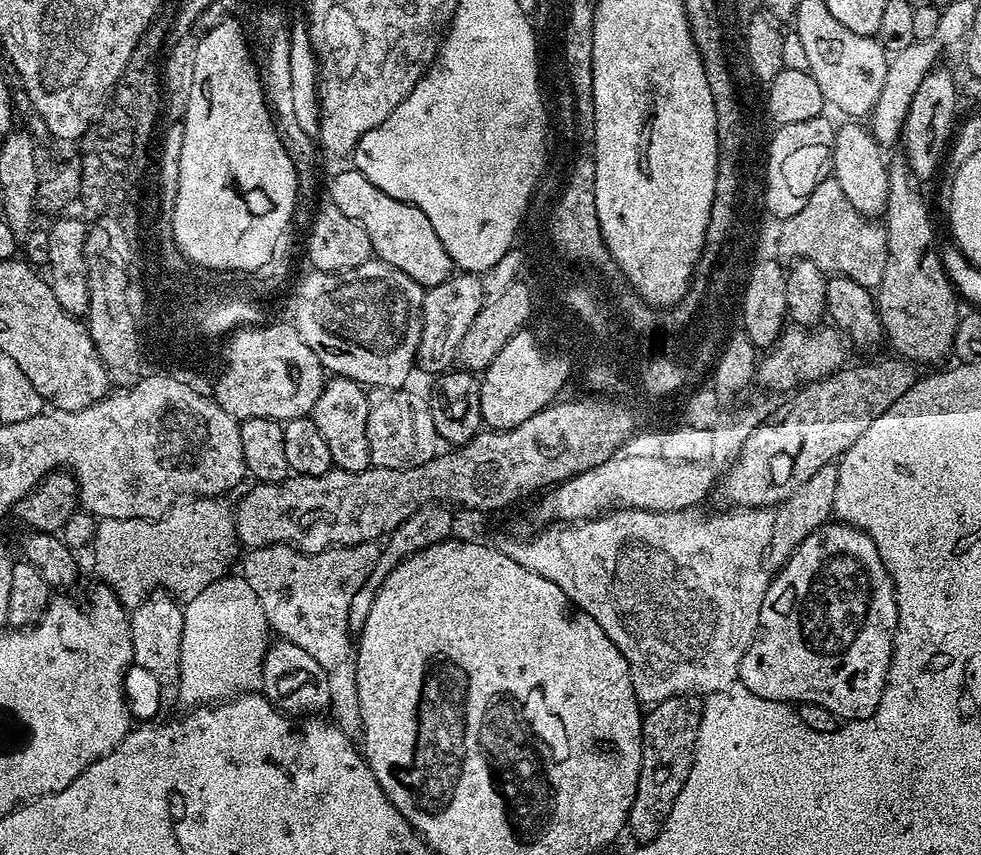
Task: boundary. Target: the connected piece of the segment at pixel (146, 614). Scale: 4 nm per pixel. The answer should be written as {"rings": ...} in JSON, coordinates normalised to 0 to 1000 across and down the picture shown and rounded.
{"rings":[[[167,689],[153,694],[131,719],[134,727],[134,760],[136,778],[153,784],[163,800],[163,828],[170,833],[183,819],[183,772],[186,732],[188,731],[187,710],[178,698]]]}

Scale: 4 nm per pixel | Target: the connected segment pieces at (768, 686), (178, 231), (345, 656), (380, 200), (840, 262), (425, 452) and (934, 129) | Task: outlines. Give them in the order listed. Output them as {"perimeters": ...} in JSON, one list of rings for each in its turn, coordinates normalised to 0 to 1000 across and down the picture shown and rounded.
{"perimeters":[[[[859,611],[839,613],[834,620],[830,620],[830,625],[826,625],[826,629],[822,629],[822,634],[818,634],[818,639],[813,639],[813,643],[809,643],[806,653],[784,677],[781,699],[777,699],[775,738],[756,770],[753,799],[758,800],[760,807],[773,812],[773,816],[798,819],[811,826],[817,823],[842,826],[842,830],[846,830],[860,844],[887,840],[887,835],[893,833],[895,821],[899,816],[899,807],[903,802],[907,770],[909,768],[909,744],[913,739],[914,723],[913,691],[909,684],[907,671],[895,648],[895,639],[891,639],[889,630],[878,618],[872,618],[870,613]]],[[[230,22],[226,34],[215,37],[212,47],[202,47],[196,123],[190,129],[188,189],[181,194],[180,234],[176,239],[173,265],[180,291],[201,315],[261,320],[269,308],[276,306],[290,281],[290,265],[302,248],[306,213],[273,125],[267,85],[253,57],[253,42],[243,23]]],[[[380,634],[377,636],[356,636],[345,641],[333,641],[331,646],[306,646],[291,636],[276,636],[270,641],[258,641],[252,647],[249,655],[247,673],[249,678],[263,695],[263,704],[267,704],[267,713],[273,724],[274,736],[284,747],[300,751],[324,779],[335,784],[347,781],[351,775],[356,775],[361,763],[361,744],[355,737],[357,723],[357,704],[361,704],[361,695],[369,690],[373,676],[381,667],[387,651],[388,637]]],[[[355,194],[352,201],[347,201],[334,215],[333,233],[353,255],[361,255],[377,274],[377,288],[382,303],[390,309],[410,316],[422,330],[426,330],[435,339],[455,330],[462,322],[463,310],[459,297],[455,297],[455,288],[442,274],[442,264],[438,264],[438,255],[426,246],[426,241],[410,236],[406,232],[398,232],[377,208],[373,208],[362,195]]],[[[851,208],[839,211],[830,227],[822,232],[822,241],[794,263],[795,277],[791,281],[794,303],[799,306],[825,304],[841,320],[871,325],[875,335],[896,338],[899,320],[903,320],[905,268],[900,261],[893,261],[897,260],[866,241],[866,232],[858,227],[858,218],[854,218]]],[[[375,454],[373,517],[377,517],[377,536],[384,547],[425,547],[446,532],[437,469],[424,458],[411,454]]],[[[955,77],[948,87],[944,87],[940,101],[936,101],[932,119],[928,119],[928,129],[922,139],[919,170],[922,168],[923,180],[920,181],[924,184],[926,200],[931,206],[935,208],[950,206],[957,192],[959,195],[972,159],[972,146],[976,144],[973,140],[975,94],[961,77]]]]}

